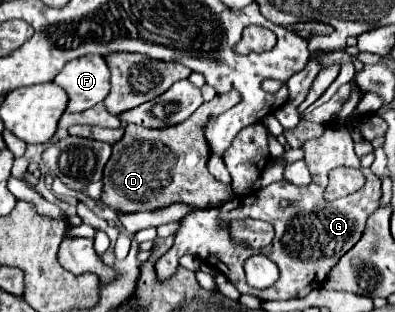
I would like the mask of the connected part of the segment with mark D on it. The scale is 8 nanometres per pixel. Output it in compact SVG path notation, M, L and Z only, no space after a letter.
M238 93L216 95L212 101L202 103L186 121L166 129L128 125L124 137L114 145L112 157L104 167L104 195L100 199L122 213L152 211L172 203L188 203L206 209L228 201L234 195L230 185L220 185L206 169L210 149L204 137L204 125L208 119L218 117L236 105L238 99Z

